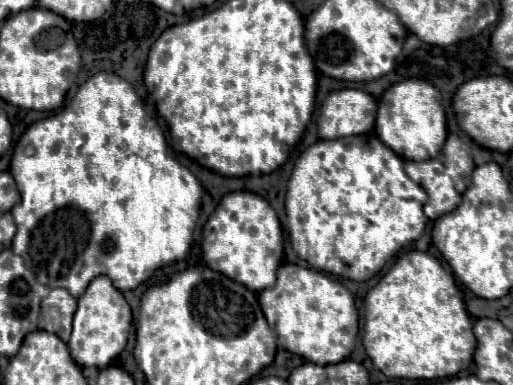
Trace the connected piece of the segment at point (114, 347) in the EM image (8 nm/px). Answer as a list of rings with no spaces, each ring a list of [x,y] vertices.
[[[96,277],[90,281],[86,293],[78,299],[74,313],[74,331],[68,341],[68,349],[80,367],[108,367],[112,359],[120,355],[128,341],[128,329],[132,323],[130,305],[124,295],[108,281],[108,277]]]

